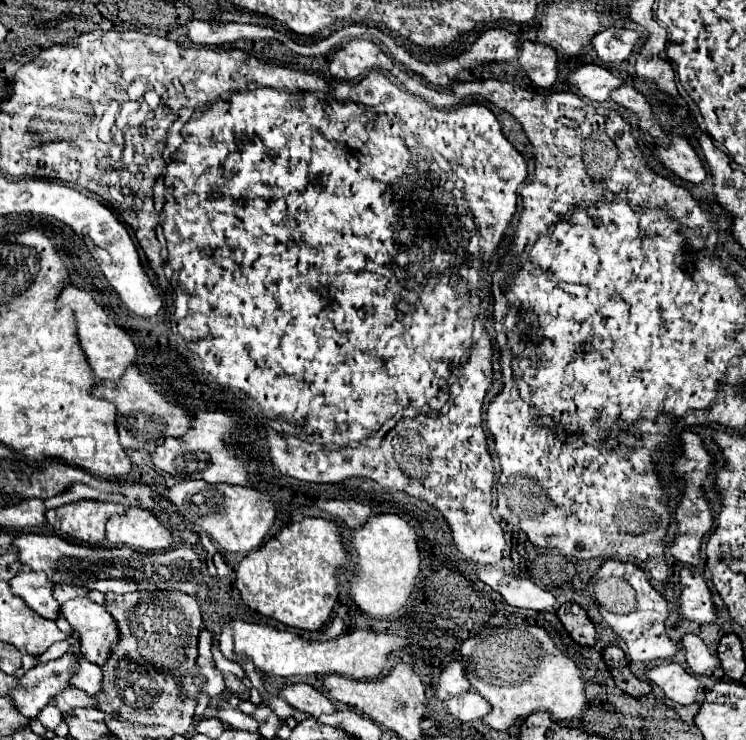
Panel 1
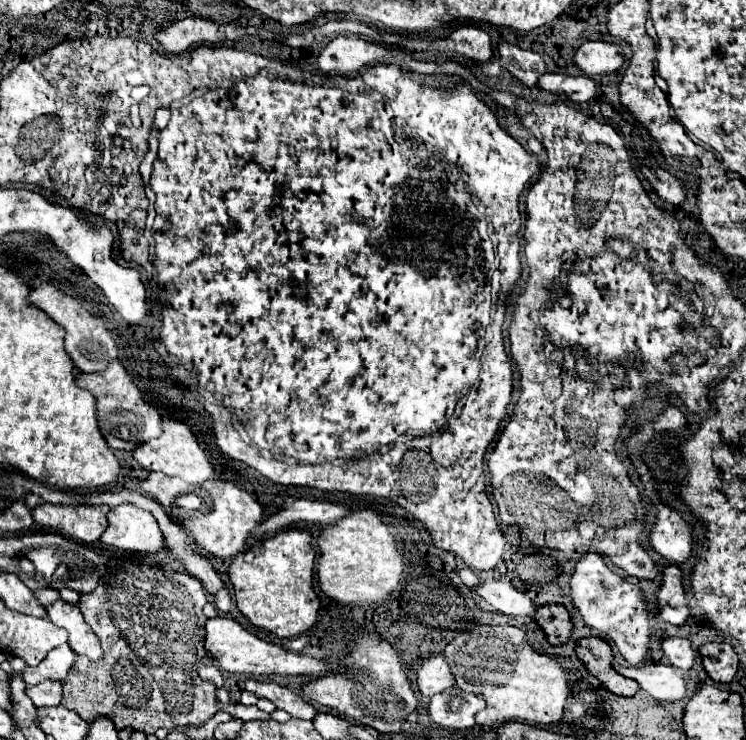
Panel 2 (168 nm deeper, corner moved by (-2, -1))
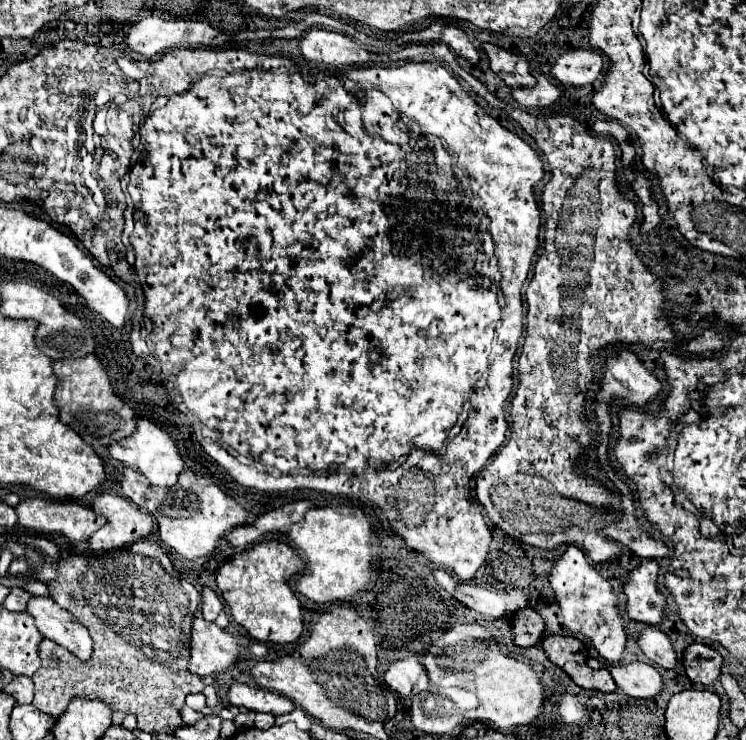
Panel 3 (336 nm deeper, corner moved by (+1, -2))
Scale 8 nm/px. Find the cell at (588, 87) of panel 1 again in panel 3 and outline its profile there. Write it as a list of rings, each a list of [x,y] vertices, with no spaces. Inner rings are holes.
[[[534,74],[537,84],[533,88],[515,88],[511,92],[511,96],[525,108],[545,108],[549,104],[553,104],[559,96],[561,96],[561,88],[557,88],[551,80],[547,80],[541,74]]]

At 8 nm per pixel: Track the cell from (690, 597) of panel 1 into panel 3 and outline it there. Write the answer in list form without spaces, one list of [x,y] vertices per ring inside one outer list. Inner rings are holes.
[[[643,560],[623,582],[623,594],[627,596],[627,616],[651,626],[659,624],[665,614],[665,598],[657,590],[657,574],[657,562]]]

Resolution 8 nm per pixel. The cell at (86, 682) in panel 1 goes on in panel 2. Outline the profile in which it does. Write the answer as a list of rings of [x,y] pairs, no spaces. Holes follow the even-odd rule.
[[[64,643],[54,651],[50,651],[48,657],[38,667],[26,667],[22,671],[22,677],[26,685],[36,685],[36,683],[42,683],[44,679],[66,681],[66,675],[70,673],[74,659],[76,659],[74,651],[70,651],[70,645]]]

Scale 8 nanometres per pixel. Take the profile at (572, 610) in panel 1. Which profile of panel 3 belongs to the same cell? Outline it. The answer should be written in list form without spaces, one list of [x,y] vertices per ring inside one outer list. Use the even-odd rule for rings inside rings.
[[[533,608],[517,610],[511,616],[509,626],[511,626],[511,632],[513,632],[513,644],[521,646],[521,648],[537,646],[539,640],[545,636],[545,624]]]

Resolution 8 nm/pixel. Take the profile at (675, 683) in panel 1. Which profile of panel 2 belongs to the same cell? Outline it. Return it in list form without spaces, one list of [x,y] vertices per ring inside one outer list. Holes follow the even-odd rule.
[[[614,651],[614,669],[628,677],[638,681],[638,685],[648,691],[654,699],[658,701],[680,701],[686,697],[686,681],[684,677],[670,665],[642,665],[642,667],[628,667],[622,659],[616,659],[620,655],[616,655]]]

